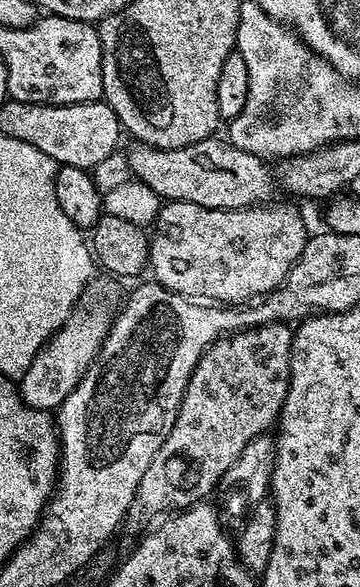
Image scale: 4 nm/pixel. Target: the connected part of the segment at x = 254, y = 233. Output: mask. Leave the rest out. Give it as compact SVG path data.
M167 202L161 208L156 222L152 227L152 238L150 240L150 261L149 266L154 267L153 278L169 291L175 291L177 295L185 295L194 301L213 301L218 305L242 305L247 301L257 300L265 297L270 292L275 291L286 279L286 275L294 267L294 262L302 255L302 250L308 238L306 223L302 220L302 215L294 207L289 207L286 203L273 205L259 205L253 207L240 208L238 211L218 210L216 208L204 208L198 204L187 202Z

